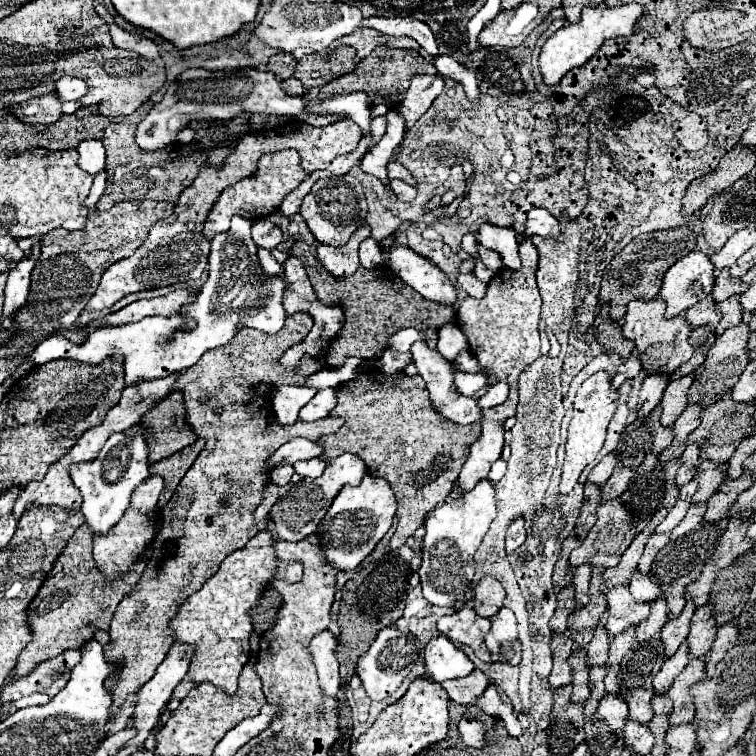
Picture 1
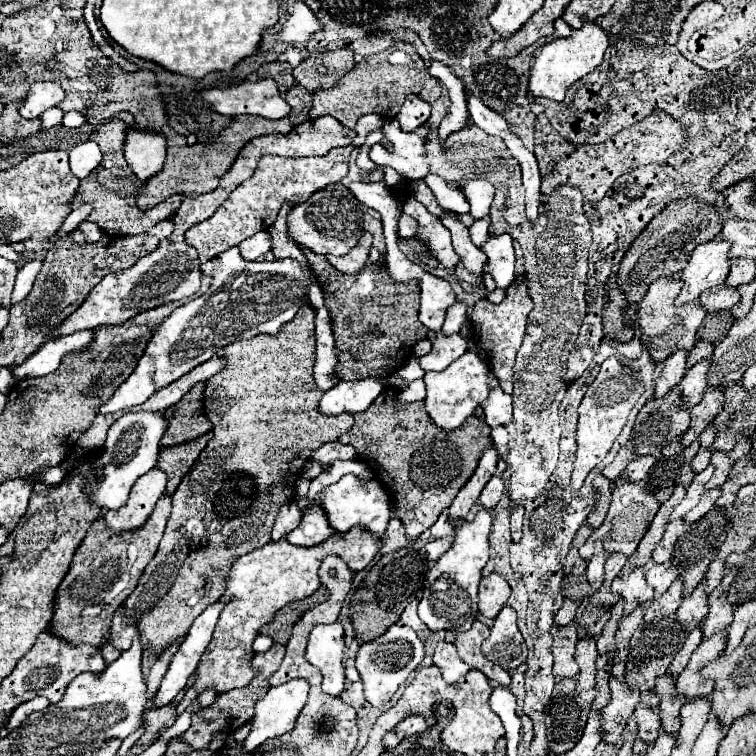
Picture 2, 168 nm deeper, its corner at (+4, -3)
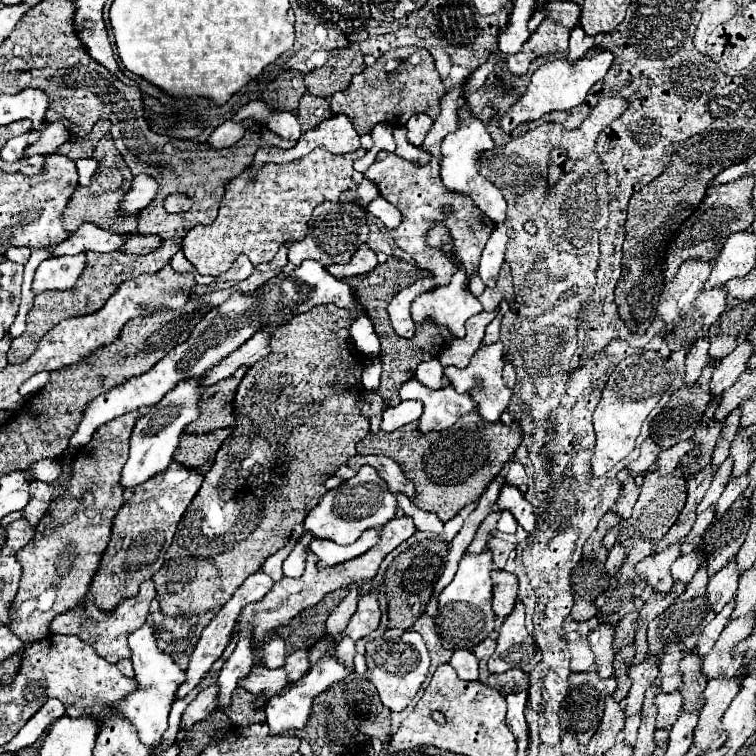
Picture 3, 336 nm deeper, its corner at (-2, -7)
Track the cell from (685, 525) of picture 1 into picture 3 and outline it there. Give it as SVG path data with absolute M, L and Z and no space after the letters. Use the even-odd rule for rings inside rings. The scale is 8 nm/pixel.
M746 475L730 479L728 485L726 485L726 489L722 491L718 503L712 505L714 511L716 511L716 517L718 517L718 515L724 515L724 513L730 509L730 505L732 505L732 503L742 495L742 491L744 491L746 487L748 487L748 477L746 477Z

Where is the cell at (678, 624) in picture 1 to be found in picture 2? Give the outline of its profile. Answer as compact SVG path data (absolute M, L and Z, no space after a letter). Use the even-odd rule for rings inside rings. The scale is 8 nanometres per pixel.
M702 581L694 589L694 593L682 601L680 609L676 611L678 621L686 627L686 631L692 631L708 615L708 593L704 589L706 589L706 581Z

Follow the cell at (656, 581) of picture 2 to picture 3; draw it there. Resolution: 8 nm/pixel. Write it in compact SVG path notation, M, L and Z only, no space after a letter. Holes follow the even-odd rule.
M692 551L692 553L688 553L688 555L678 557L678 559L674 561L674 565L670 567L672 579L674 579L674 581L682 581L684 585L688 585L688 583L692 581L694 573L698 571L700 563L702 563L702 555L700 555L698 551Z

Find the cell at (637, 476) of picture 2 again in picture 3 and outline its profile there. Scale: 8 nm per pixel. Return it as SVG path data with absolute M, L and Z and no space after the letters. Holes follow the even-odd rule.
M682 441L682 443L678 443L678 445L674 445L674 447L666 449L666 451L662 451L662 453L658 455L658 461L654 463L654 471L656 471L656 473L662 473L662 475L668 475L670 471L674 471L674 467L676 467L678 461L680 461L680 457L682 457L686 451L690 451L692 447L694 447L692 441Z

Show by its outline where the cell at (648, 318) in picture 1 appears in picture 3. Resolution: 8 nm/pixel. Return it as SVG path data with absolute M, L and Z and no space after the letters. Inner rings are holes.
M686 261L680 265L676 277L662 289L660 317L664 321L664 339L670 351L678 351L684 345L694 343L698 337L704 337L708 327L720 317L726 307L726 291L722 287L702 291L702 285L710 275L710 267L710 261Z

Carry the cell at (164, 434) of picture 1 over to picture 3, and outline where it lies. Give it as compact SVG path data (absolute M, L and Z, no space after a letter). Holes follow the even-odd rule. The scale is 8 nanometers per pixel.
M238 369L234 375L230 375L224 381L218 381L210 389L206 389L198 401L200 417L192 421L184 433L190 435L202 435L210 433L216 429L228 429L234 427L234 417L232 417L232 399L234 399L234 389L238 387L240 379L244 377L246 369Z

